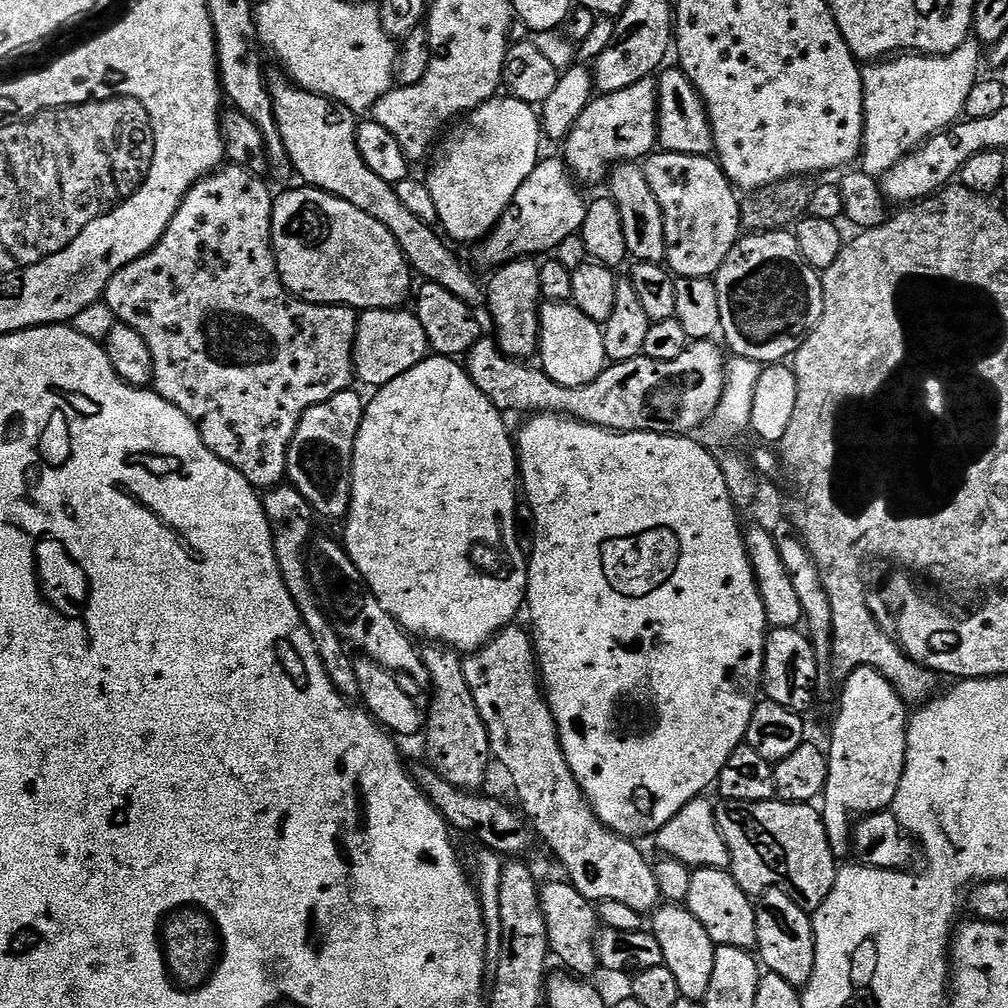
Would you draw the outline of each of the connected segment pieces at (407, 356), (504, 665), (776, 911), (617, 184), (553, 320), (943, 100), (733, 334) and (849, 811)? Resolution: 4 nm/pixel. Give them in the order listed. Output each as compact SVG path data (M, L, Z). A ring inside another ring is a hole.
M369 308L359 313L356 322L356 341L352 351L352 366L355 379L359 383L361 380L362 383L369 384L372 390L379 390L385 384L394 382L394 378L406 374L429 355L430 349L422 323L420 323L415 311L404 311L400 308Z
M516 627L503 628L488 643L463 657L466 686L470 694L474 694L478 714L482 714L482 722L492 743L495 763L497 760L508 771L508 776L516 787L516 796L520 799L519 811L528 821L533 833L539 839L541 836L545 846L560 859L567 883L572 884L590 901L623 902L635 912L651 913L662 900L658 882L654 878L654 867L650 860L648 864L647 858L632 845L635 843L629 837L611 832L589 808L588 801L581 794L576 779L564 760L560 742L556 739L556 726L552 723L552 711L548 709L548 701L542 691L536 649L531 635L525 629L523 632Z
M783 887L770 888L761 892L755 901L756 925L758 938L755 951L758 960L767 971L778 974L778 978L786 978L798 989L812 981L814 962L816 961L816 939L812 929L812 917L794 898L784 893Z
M636 162L616 165L606 181L607 188L607 195L616 205L618 232L624 241L625 253L642 264L663 265L668 254L664 215L662 206L658 206L658 198L654 198L654 192L650 190L650 182L646 182L643 167Z
M571 302L563 304L545 303L541 307L538 364L547 376L554 378L554 382L558 386L566 386L567 388L586 386L590 382L594 382L594 378L598 378L598 374L604 372L608 363L609 358L604 345L604 330L601 325L596 324L590 318L586 318L586 314L582 314L582 310L578 310L575 304Z
M969 38L945 56L923 54L900 54L883 62L872 62L863 69L864 73L864 147L862 170L867 176L883 177L903 156L924 144L931 136L952 127L964 116L966 98L974 90L982 64L982 45L979 40Z
M791 231L745 235L736 241L714 279L718 290L719 335L724 336L730 350L728 352L733 357L753 360L761 366L787 361L795 357L808 333L820 321L824 309L824 281L821 273L802 258L798 242Z
M856 668L843 684L832 741L826 744L828 777L822 793L822 815L828 829L828 841L834 850L852 848L857 818L891 809L904 769L910 719L909 705L878 670Z

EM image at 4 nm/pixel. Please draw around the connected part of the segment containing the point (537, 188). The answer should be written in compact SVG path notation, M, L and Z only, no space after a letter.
M541 159L534 174L530 174L530 178L518 186L518 194L514 194L510 206L495 228L479 241L475 249L477 258L489 264L489 269L495 270L515 260L540 258L555 253L557 246L566 242L566 238L577 235L586 222L588 204L579 190L577 181L570 175L563 159Z

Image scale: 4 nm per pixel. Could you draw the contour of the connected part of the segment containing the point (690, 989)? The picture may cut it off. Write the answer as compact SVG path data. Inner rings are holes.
M668 902L657 907L651 913L650 919L650 931L658 938L658 946L662 946L663 965L670 970L670 974L674 974L674 982L678 982L681 997L702 1002L710 990L717 945L712 943L710 934L706 934L702 922L698 922L698 918L694 918L694 914L679 903Z

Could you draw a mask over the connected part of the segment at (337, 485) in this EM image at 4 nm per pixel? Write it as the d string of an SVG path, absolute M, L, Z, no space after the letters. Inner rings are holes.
M356 390L339 392L334 398L306 410L298 422L298 430L288 447L287 479L310 502L317 517L329 516L340 522L348 515L352 501L352 455L365 403L365 397L360 397Z

